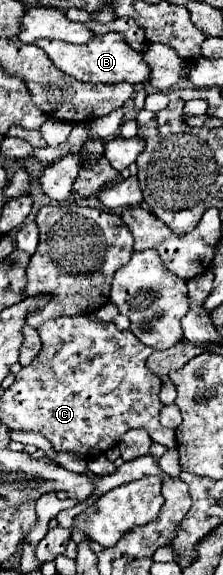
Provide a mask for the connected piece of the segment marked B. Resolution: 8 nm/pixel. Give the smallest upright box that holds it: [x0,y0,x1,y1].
[34,33,150,83]

